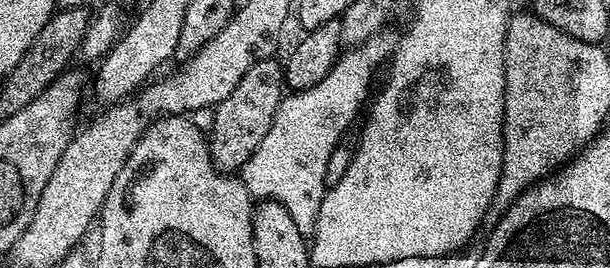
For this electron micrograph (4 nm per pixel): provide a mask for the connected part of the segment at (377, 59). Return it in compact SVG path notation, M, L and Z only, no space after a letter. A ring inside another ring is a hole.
M376 35L363 45L348 48L321 83L288 92L277 107L277 115L273 115L273 123L269 123L265 139L261 139L257 151L253 151L243 164L241 180L252 198L281 203L304 239L315 235L317 215L321 211L323 195L329 188L327 168L331 165L331 156L343 132L354 123L363 100L364 105L368 100L367 88L373 82L373 75L367 69L379 67L382 61L384 64L388 60L389 45L387 49L383 39Z

